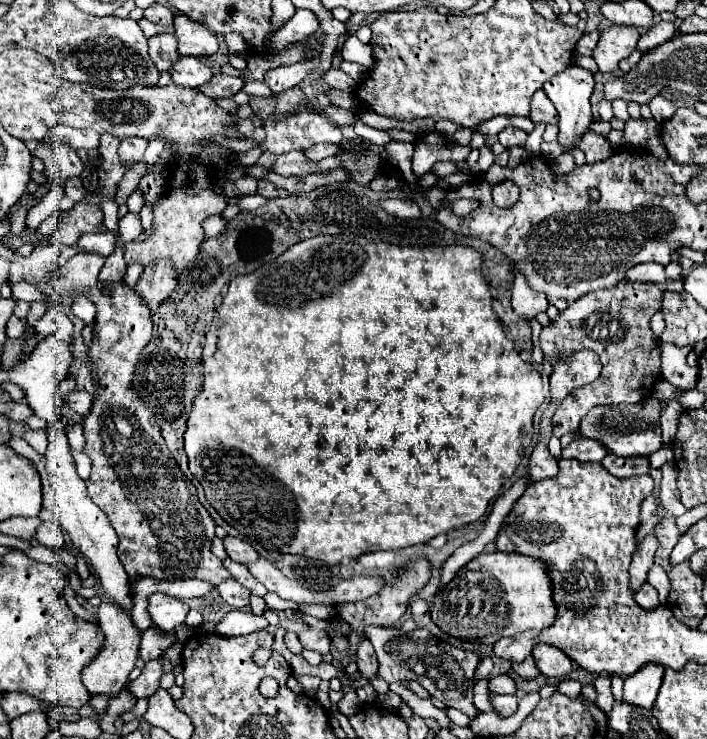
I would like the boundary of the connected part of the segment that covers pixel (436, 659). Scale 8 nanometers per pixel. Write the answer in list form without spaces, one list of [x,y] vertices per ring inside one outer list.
[[[367,627],[367,637],[371,639],[375,653],[383,663],[379,663],[379,677],[387,683],[393,681],[419,681],[425,691],[443,701],[445,705],[459,709],[467,713],[469,717],[475,717],[479,711],[473,707],[473,685],[475,685],[475,667],[479,663],[479,657],[473,651],[453,647],[449,643],[443,643],[435,637],[431,637],[425,629],[415,629],[405,635],[393,633],[391,629],[383,627]]]

